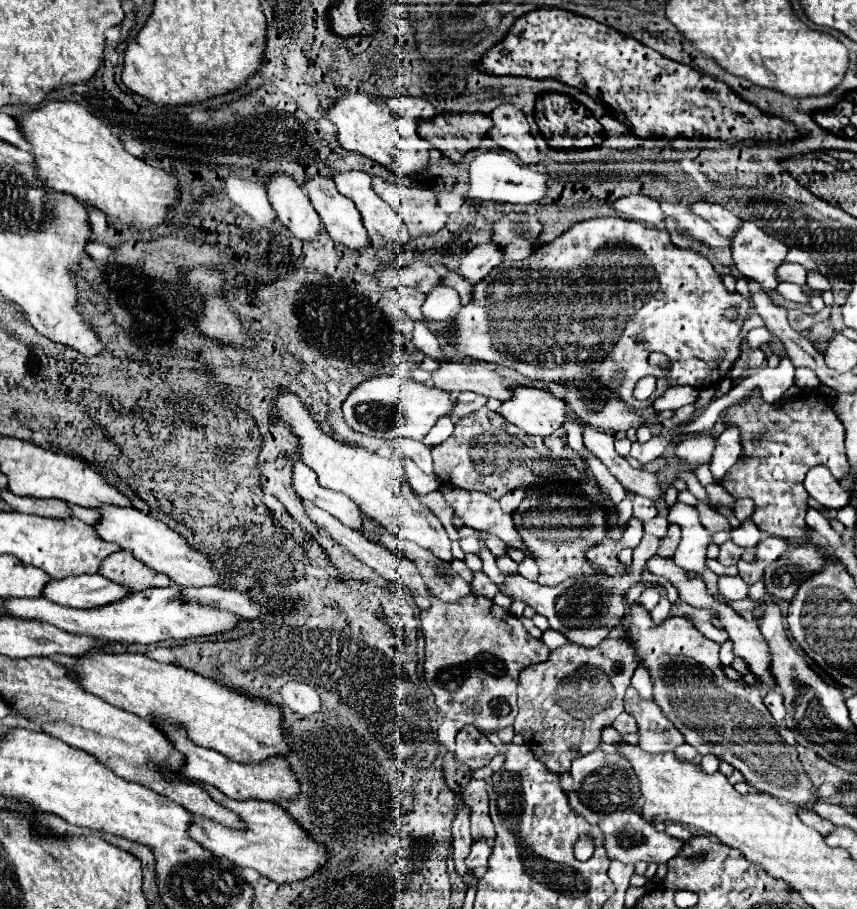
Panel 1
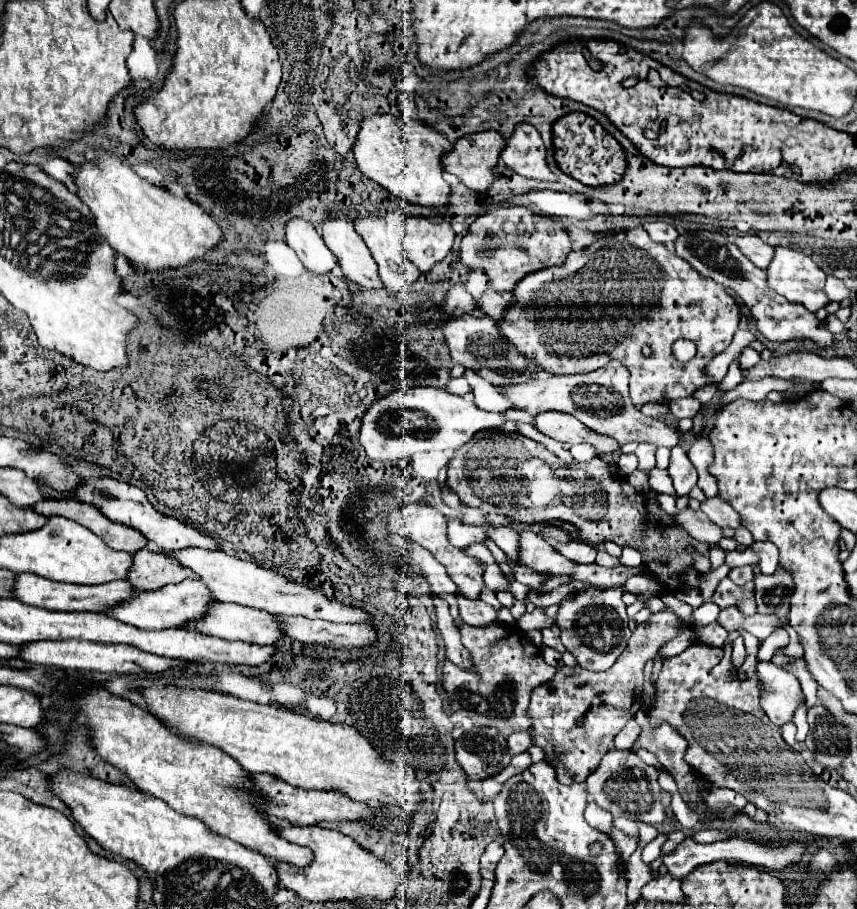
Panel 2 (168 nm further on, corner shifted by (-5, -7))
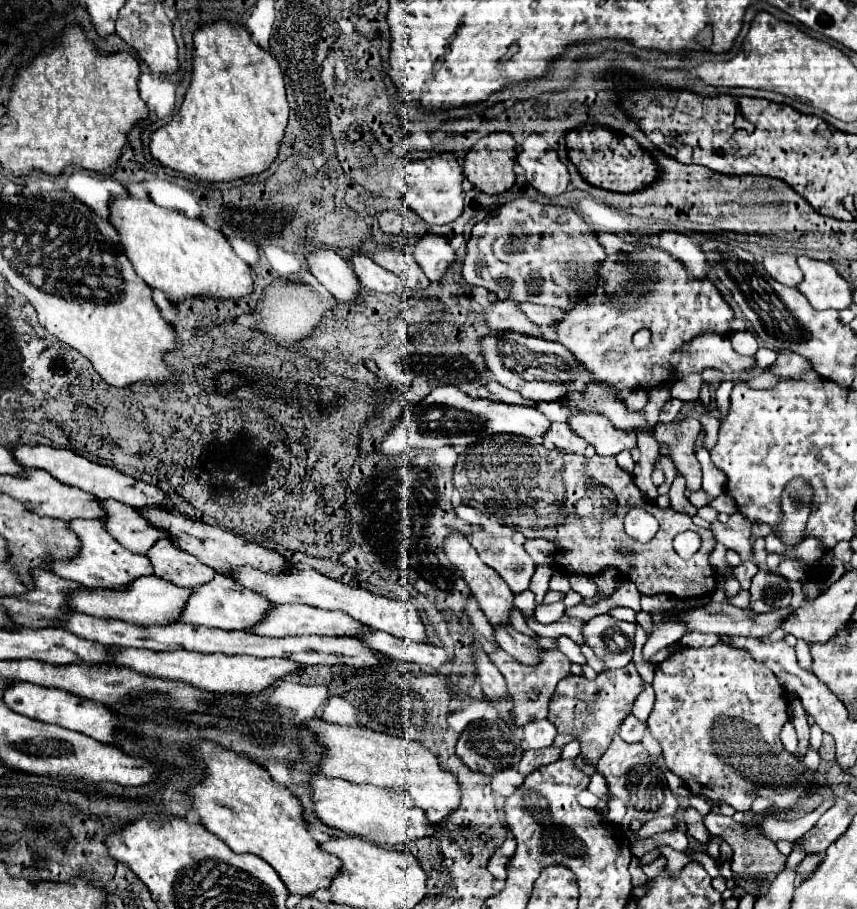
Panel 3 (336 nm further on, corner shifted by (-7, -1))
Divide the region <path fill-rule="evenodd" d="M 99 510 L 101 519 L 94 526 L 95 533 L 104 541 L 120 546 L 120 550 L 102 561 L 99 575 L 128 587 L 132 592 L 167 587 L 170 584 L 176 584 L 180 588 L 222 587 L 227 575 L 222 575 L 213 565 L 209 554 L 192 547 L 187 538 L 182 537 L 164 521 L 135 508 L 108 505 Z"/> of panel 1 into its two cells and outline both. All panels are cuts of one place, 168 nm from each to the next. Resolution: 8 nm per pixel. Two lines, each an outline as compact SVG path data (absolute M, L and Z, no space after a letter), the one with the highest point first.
M108 505L99 510L101 519L94 529L95 533L104 541L114 542L121 549L133 553L133 556L148 565L148 568L168 575L173 584L180 588L222 587L227 575L222 575L220 570L213 565L209 554L192 547L187 538L182 537L164 521L157 519L152 514L146 515L137 511L135 508Z
M121 548L102 561L98 573L109 581L128 587L132 592L167 587L173 584L168 575L148 568L148 565L139 561L133 556L133 553Z

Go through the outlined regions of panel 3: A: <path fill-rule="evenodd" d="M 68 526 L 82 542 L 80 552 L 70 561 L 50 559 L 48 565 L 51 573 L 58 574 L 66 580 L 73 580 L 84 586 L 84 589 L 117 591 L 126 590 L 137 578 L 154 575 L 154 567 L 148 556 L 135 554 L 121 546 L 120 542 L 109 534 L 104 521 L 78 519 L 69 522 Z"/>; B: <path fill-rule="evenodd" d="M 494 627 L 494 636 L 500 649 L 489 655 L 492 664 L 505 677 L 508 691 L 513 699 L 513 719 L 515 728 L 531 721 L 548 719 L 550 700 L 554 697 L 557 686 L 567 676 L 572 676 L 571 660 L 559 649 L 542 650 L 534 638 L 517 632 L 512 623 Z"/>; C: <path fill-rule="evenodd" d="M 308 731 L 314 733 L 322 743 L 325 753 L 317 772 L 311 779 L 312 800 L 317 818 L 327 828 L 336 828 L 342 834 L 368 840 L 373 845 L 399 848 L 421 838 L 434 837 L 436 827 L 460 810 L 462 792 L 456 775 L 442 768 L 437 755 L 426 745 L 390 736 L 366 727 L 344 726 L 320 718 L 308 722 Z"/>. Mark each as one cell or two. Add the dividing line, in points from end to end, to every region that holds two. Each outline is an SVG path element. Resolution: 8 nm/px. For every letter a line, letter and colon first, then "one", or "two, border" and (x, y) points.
A: one
B: two, border (500, 649), (504, 649), (516, 661), (532, 666), (540, 662), (540, 652), (542, 650)
C: two, border (318, 775), (341, 777), (355, 784), (403, 788), (436, 826)

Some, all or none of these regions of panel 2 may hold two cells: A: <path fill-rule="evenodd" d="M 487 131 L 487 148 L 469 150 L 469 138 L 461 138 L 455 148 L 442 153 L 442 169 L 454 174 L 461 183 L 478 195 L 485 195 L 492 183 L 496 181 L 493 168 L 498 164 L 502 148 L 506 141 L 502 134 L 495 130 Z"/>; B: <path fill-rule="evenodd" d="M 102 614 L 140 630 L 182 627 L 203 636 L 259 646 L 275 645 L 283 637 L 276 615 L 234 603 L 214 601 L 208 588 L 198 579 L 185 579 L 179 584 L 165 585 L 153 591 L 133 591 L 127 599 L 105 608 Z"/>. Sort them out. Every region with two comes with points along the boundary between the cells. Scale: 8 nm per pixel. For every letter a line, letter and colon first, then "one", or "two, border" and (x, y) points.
A: one
B: two, border (214, 602), (209, 602), (195, 618), (190, 619), (182, 627)

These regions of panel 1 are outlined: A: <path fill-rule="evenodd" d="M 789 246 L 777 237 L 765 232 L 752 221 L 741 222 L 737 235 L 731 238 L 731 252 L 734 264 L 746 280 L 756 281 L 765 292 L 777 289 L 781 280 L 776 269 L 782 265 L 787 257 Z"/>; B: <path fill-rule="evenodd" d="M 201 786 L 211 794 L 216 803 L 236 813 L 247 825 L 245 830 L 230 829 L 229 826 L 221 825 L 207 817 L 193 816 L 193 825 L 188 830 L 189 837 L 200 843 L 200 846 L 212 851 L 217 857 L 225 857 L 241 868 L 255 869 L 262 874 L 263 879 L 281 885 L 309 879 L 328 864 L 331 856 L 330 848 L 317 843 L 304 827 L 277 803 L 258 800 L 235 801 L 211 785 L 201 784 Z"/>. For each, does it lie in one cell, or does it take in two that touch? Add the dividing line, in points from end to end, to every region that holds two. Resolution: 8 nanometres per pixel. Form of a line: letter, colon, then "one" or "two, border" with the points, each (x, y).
A: one
B: one

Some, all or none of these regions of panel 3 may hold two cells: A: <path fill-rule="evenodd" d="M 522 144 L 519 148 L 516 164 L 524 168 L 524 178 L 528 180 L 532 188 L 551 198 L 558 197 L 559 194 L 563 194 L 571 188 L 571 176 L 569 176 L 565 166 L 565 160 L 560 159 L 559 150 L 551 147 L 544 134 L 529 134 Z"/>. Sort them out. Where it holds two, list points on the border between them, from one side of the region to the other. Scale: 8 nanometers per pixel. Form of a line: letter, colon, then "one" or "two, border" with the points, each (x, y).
A: one

